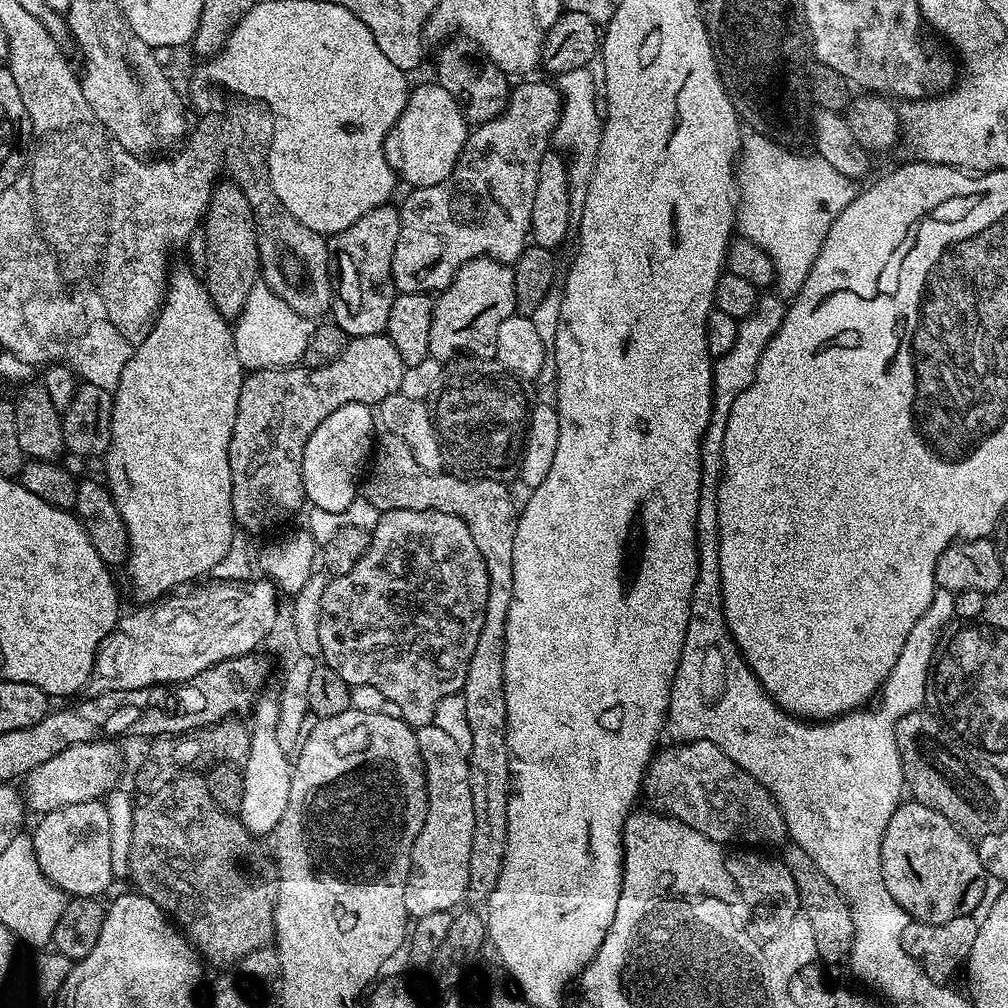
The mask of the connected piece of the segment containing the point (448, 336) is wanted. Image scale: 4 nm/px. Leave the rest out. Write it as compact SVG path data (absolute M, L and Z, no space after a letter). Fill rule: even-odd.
M479 256L458 270L450 286L435 297L430 318L428 355L441 362L461 354L484 354L495 349L498 326L516 312L514 274L507 264L489 256Z

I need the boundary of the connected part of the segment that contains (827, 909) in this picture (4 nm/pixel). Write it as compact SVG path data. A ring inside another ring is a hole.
M789 843L787 847L784 854L782 853L782 861L797 884L800 906L808 923L810 926L814 926L816 955L825 965L843 965L852 951L854 942L854 918L850 906L844 901L841 892L836 889L834 882L830 882L830 878L826 878L826 874L822 874L822 870L818 870L818 866L814 866L810 854L806 854L806 850L802 850L802 846Z

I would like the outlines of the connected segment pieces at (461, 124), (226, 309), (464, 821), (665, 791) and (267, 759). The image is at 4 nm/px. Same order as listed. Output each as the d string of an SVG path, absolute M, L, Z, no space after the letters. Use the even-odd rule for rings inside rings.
M429 82L420 84L408 93L408 101L403 114L394 122L384 139L384 153L388 164L401 181L412 188L434 186L454 170L458 158L468 140L470 125L464 118L464 111L458 102L441 84Z
M236 182L217 183L212 189L208 211L202 221L202 234L204 232L202 279L214 306L226 318L236 318L240 315L246 306L251 287L261 275L260 247L256 230L255 216L240 185Z
M433 723L417 728L416 737L424 763L428 805L426 822L418 838L414 838L412 872L408 875L406 910L412 918L439 912L451 913L465 903L464 895L469 895L470 892L470 846L476 825L474 798L470 794L470 770L465 752L458 750L458 745Z
M689 740L687 742L676 742L673 748L661 747L652 761L648 764L648 772L644 775L643 795L648 796L649 805L663 809L669 816L681 820L686 826L698 830L706 838L721 846L738 844L734 846L762 846L758 844L776 844L780 839L788 836L788 827L784 821L782 810L774 802L774 798L742 766L738 766L714 742L705 740Z
M261 695L250 716L252 741L248 759L242 764L244 789L242 790L242 806L238 813L246 830L252 832L252 835L257 838L264 838L267 832L268 835L275 833L276 823L286 811L286 802L290 799L290 778L293 765L289 753L284 752L282 746L278 746L276 737L280 701L275 695L268 695Z

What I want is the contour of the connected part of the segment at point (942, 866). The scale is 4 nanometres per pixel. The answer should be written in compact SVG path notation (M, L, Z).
M901 802L894 810L882 838L880 869L886 890L890 890L894 902L898 902L912 920L920 920L924 924L941 924L950 922L950 918L969 915L974 906L978 906L978 898L982 898L986 879L976 844L945 816L938 814L938 810L915 802Z

